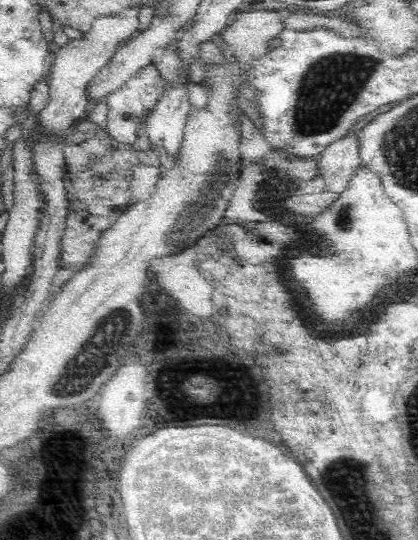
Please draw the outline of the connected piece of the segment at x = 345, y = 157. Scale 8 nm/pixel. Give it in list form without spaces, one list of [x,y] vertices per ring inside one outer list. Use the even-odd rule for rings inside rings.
[[[402,101],[390,103],[380,108],[375,114],[362,120],[355,129],[347,131],[343,138],[329,143],[319,156],[318,172],[323,174],[327,190],[343,192],[353,172],[361,164],[361,132],[366,123],[371,122],[379,113],[397,108]]]

